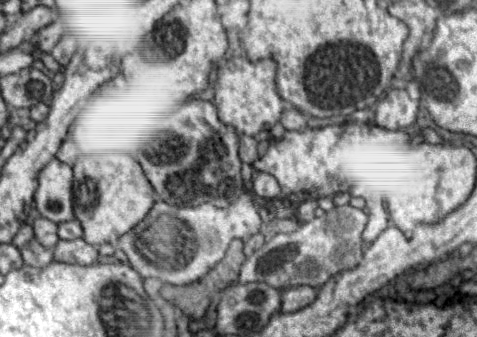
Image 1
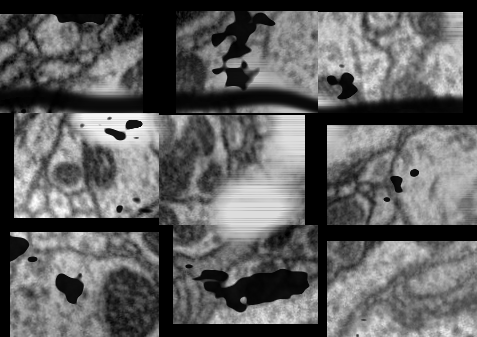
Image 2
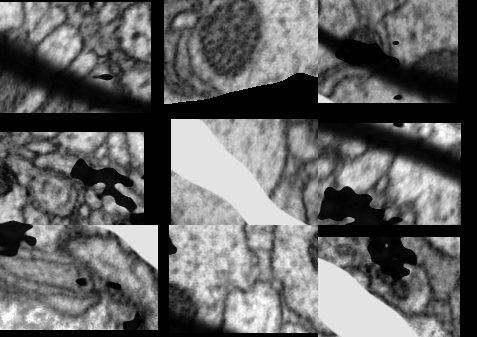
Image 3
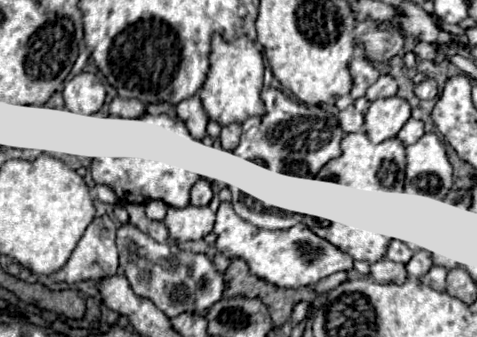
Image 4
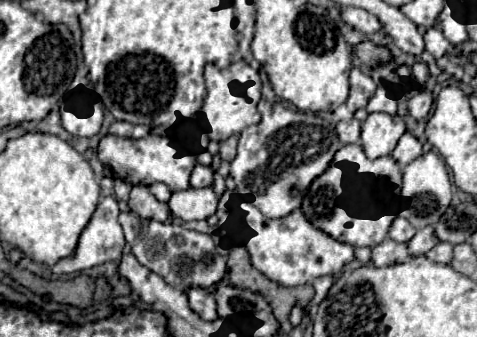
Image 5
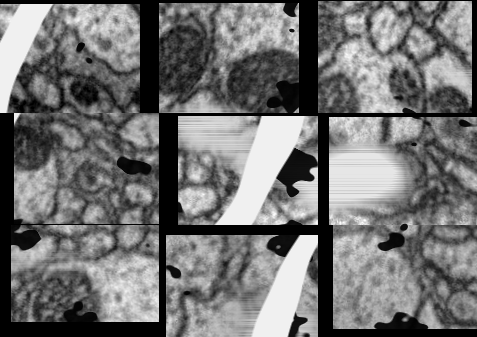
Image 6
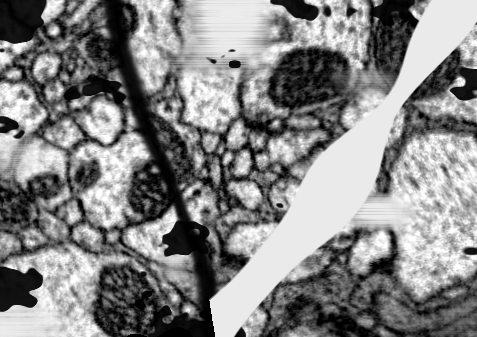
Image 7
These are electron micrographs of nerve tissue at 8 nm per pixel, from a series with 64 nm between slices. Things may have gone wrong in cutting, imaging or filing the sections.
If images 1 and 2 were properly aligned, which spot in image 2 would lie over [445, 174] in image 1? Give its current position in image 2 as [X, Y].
[452, 154]

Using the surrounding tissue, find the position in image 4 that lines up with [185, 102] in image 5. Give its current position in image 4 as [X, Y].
[190, 78]

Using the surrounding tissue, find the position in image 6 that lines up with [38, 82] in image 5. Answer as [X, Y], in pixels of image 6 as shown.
[163, 79]

